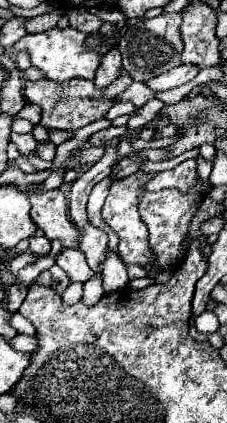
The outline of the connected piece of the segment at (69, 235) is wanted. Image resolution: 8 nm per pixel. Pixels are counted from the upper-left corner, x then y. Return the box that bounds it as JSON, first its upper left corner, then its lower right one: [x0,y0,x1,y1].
[25,185,81,247]

